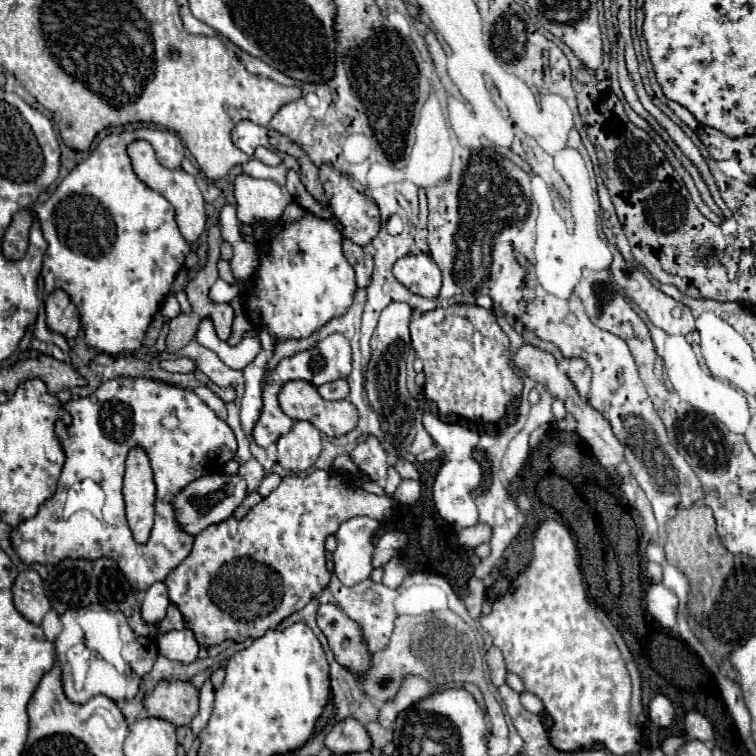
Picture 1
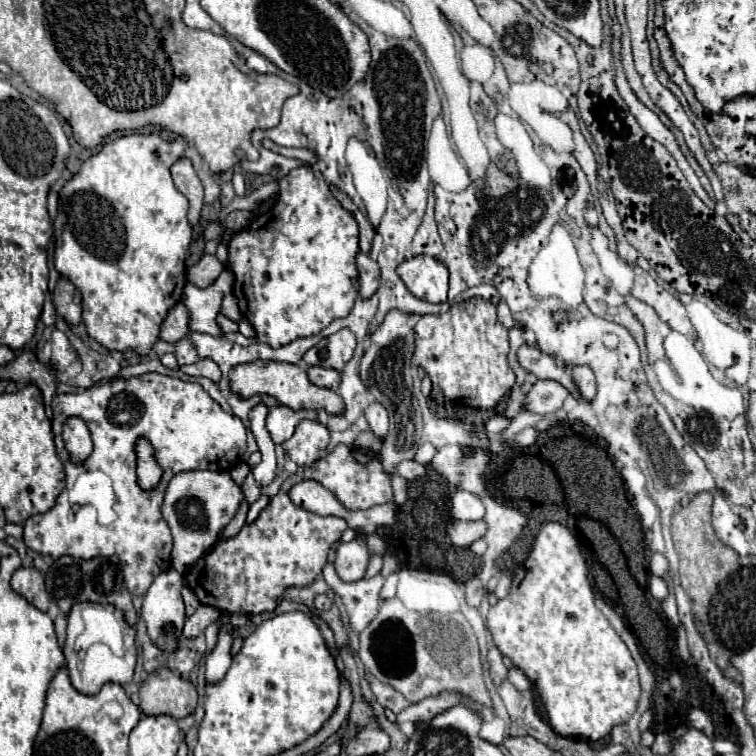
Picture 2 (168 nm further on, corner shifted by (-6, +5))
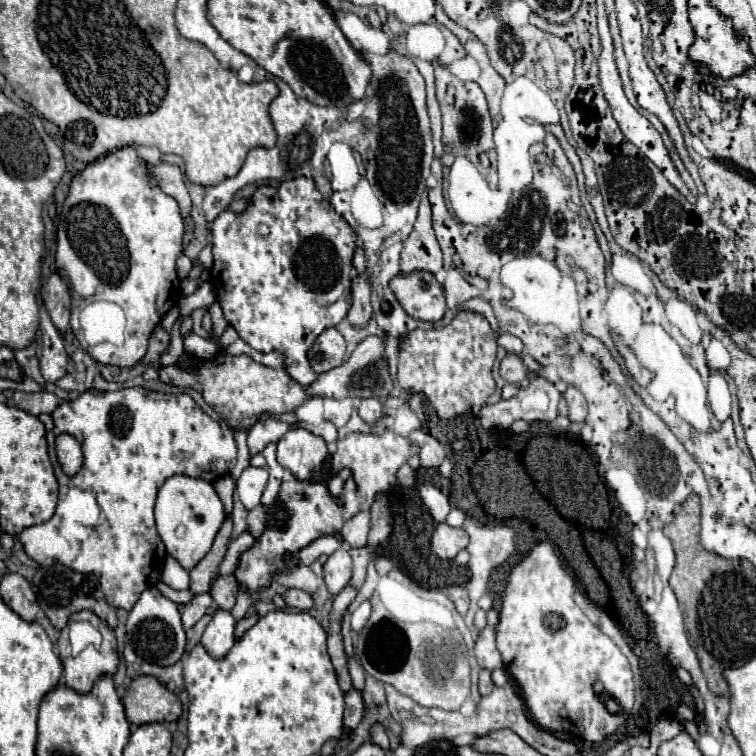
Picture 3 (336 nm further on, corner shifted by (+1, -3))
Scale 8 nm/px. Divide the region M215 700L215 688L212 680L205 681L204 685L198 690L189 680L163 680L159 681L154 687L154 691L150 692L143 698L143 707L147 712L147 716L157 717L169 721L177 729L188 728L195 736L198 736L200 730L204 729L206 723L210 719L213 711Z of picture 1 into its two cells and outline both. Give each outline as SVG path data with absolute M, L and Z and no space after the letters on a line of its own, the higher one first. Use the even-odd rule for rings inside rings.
M163 680L159 681L154 687L154 691L150 692L143 698L143 707L147 712L147 716L157 717L169 721L177 729L188 728L192 722L192 718L196 716L199 709L199 690L192 685L189 680Z
M210 679L205 681L204 685L199 689L199 709L188 726L189 731L193 732L195 736L198 736L200 730L204 729L204 726L208 723L213 711L214 700L215 688Z

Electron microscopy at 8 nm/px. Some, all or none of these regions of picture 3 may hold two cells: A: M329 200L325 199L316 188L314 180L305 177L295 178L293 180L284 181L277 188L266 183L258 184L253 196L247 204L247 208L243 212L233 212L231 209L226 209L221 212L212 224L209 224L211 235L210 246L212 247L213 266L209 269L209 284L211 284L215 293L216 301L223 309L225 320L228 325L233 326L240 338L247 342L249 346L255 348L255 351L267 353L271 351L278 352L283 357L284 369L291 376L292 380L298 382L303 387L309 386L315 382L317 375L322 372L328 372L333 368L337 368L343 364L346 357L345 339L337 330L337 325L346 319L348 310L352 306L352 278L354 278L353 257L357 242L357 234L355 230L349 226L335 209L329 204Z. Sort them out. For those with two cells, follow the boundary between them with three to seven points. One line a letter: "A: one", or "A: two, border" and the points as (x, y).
A: two, border (335, 327), (327, 327), (308, 350), (307, 360), (317, 374)

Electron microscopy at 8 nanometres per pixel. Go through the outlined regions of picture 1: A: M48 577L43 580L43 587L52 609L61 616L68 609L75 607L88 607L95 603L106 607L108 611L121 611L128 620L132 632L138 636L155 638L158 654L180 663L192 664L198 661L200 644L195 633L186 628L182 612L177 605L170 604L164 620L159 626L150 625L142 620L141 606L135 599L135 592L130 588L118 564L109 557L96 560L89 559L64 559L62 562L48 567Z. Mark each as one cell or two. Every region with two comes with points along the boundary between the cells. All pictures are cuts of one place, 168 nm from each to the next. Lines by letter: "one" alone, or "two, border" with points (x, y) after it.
A: two, border (184, 626), (178, 629), (161, 631), (155, 638)

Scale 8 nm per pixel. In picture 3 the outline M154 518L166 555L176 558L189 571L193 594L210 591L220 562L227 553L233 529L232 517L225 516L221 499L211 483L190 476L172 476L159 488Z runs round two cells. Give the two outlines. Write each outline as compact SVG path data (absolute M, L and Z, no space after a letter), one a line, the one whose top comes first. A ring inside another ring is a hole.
M172 476L159 488L154 518L166 555L176 558L185 570L194 568L209 552L215 535L226 519L221 499L211 483L190 476Z
M226 517L221 528L219 528L219 532L215 535L209 552L203 556L203 559L194 568L188 570L189 578L191 578L189 590L194 595L210 591L212 583L216 579L218 566L225 557L225 553L227 553L232 529L232 517Z

